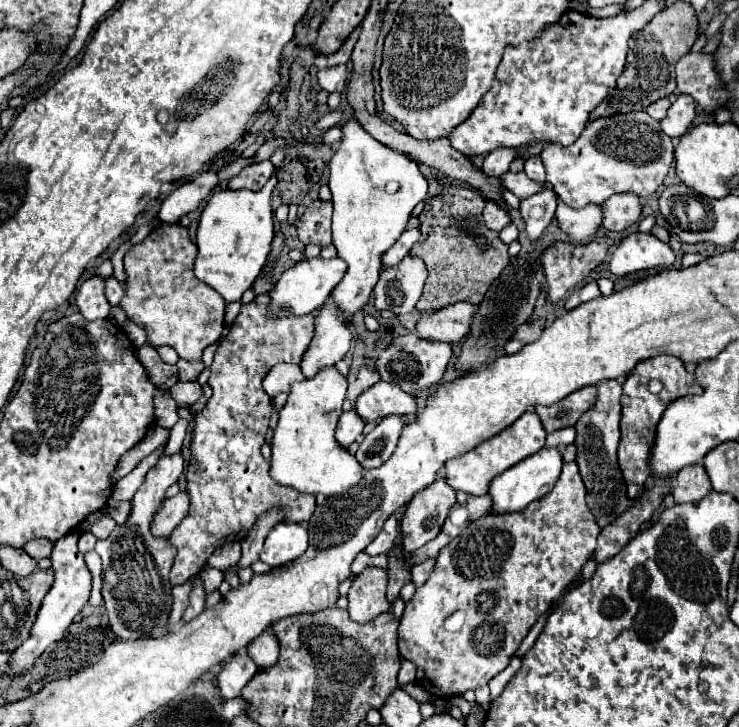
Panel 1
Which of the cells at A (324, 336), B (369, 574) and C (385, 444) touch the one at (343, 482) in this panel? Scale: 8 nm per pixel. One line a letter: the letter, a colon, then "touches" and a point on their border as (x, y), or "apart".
A: touches (319, 371)
B: apart
C: touches (360, 462)

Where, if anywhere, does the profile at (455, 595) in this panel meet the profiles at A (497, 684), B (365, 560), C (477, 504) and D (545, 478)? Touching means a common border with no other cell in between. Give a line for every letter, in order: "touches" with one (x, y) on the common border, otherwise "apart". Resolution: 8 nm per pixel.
A: touches (500, 670)
B: apart
C: touches (478, 518)
D: touches (531, 501)

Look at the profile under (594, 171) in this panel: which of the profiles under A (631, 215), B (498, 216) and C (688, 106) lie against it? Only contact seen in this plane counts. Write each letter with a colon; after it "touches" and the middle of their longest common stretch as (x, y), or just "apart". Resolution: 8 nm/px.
A: touches (623, 193)
B: apart
C: touches (664, 131)

